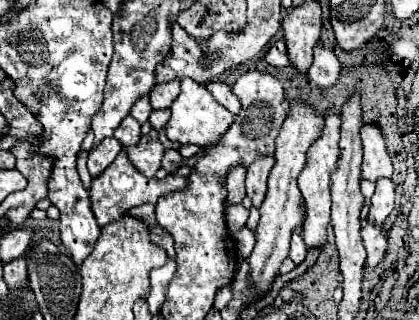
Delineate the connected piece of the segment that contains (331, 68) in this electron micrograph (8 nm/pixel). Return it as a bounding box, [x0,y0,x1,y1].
[307,44,341,86]

